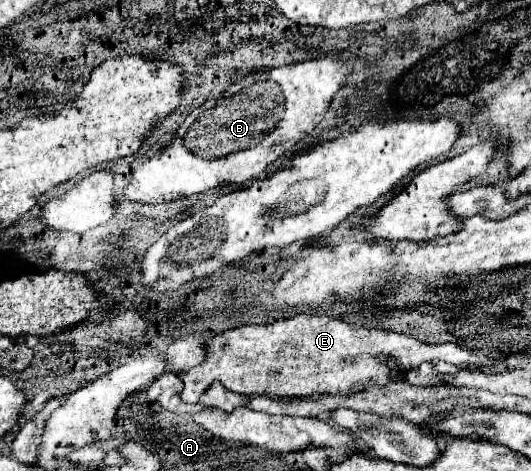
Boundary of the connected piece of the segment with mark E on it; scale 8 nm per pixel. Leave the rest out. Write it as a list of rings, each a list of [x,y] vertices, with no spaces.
[[[296,315],[292,319],[274,321],[268,325],[244,325],[230,331],[224,331],[222,335],[214,335],[210,341],[206,341],[206,361],[202,365],[196,365],[194,369],[180,373],[180,379],[184,381],[182,399],[186,403],[196,403],[198,397],[204,393],[204,389],[212,381],[220,381],[226,389],[246,395],[268,395],[268,397],[312,397],[314,393],[348,393],[352,389],[364,389],[370,381],[378,381],[380,385],[390,383],[390,371],[384,363],[380,363],[376,357],[380,353],[392,353],[398,359],[398,365],[402,369],[418,369],[422,363],[436,363],[436,361],[448,361],[456,365],[496,365],[498,361],[478,357],[472,351],[460,349],[454,343],[444,345],[426,345],[410,335],[390,333],[382,329],[354,329],[348,323],[324,315]]]

